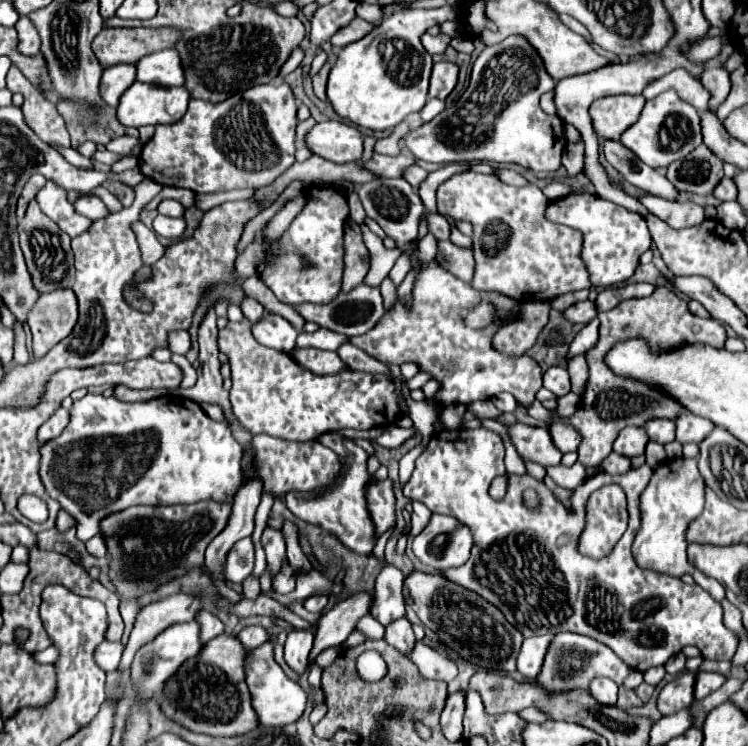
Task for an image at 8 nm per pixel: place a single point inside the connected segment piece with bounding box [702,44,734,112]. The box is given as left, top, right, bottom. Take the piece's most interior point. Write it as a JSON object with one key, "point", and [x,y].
{"point":[716,80]}

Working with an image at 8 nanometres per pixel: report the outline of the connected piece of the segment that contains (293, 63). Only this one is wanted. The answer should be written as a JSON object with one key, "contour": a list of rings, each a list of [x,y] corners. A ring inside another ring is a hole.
{"contour":[[[294,50],[292,54],[290,54],[290,58],[284,62],[284,66],[282,66],[282,70],[278,72],[278,78],[282,80],[284,76],[288,76],[300,62],[302,62],[302,58],[304,58],[304,52],[302,50]]]}

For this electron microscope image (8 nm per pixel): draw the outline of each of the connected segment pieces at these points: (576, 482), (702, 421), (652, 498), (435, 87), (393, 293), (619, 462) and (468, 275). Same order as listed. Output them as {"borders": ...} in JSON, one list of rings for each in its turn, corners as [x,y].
{"borders":[[[[580,462],[572,464],[572,466],[562,466],[562,464],[550,466],[550,468],[546,468],[546,472],[556,482],[556,486],[570,488],[570,490],[580,486],[586,478],[586,468]]],[[[682,412],[676,420],[676,440],[678,442],[700,442],[704,440],[712,430],[714,430],[714,424],[706,418],[698,418],[690,412]]],[[[676,458],[664,462],[658,470],[654,470],[648,488],[640,496],[642,528],[634,540],[632,554],[640,568],[660,570],[670,576],[692,574],[697,585],[705,589],[716,601],[721,602],[726,595],[724,587],[717,580],[696,570],[686,558],[686,528],[696,516],[700,516],[704,508],[704,482],[696,464],[696,458]]],[[[436,62],[432,66],[432,74],[430,74],[430,98],[440,98],[446,100],[446,96],[454,90],[456,86],[456,78],[458,78],[458,66],[452,62]]],[[[387,276],[380,284],[380,292],[384,296],[384,306],[386,306],[386,312],[394,308],[394,302],[397,299],[397,287],[392,280]]],[[[612,452],[600,466],[600,470],[608,472],[608,474],[626,474],[630,470],[630,458]]],[[[438,240],[438,252],[434,258],[444,270],[458,276],[464,282],[472,280],[474,274],[474,256],[470,248],[460,248],[450,240]]]]}

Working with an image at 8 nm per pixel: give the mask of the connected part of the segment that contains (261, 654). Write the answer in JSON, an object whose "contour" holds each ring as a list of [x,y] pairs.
{"contour":[[[264,644],[256,650],[250,650],[246,658],[246,682],[252,694],[252,706],[258,714],[262,726],[290,726],[302,718],[306,710],[306,692],[302,686],[286,676],[286,672],[276,664],[272,654],[272,644]]]}

